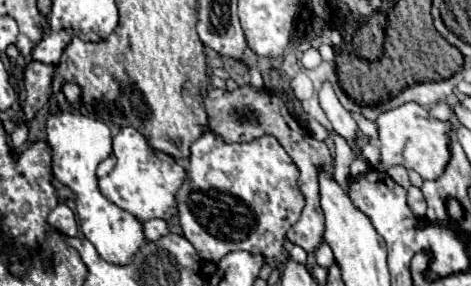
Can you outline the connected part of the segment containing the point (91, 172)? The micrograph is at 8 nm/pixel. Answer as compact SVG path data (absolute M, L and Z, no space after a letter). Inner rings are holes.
M56 107L46 123L46 139L52 147L52 171L54 177L68 185L76 193L78 221L84 237L96 247L96 251L114 265L128 265L140 245L146 243L142 223L128 211L116 207L108 201L96 183L96 167L112 153L112 135L110 129L92 117L82 113L72 113L68 107Z

